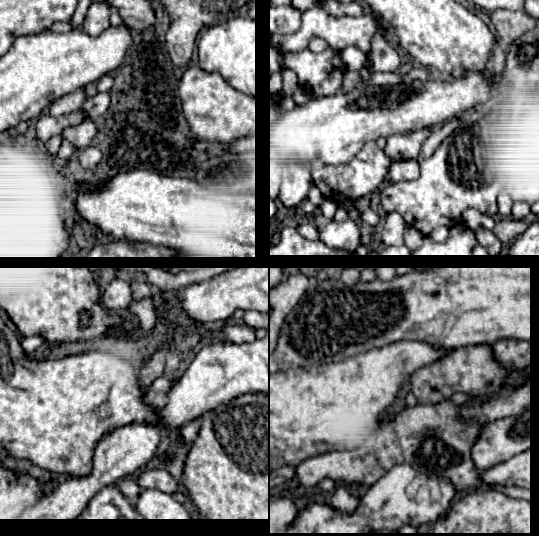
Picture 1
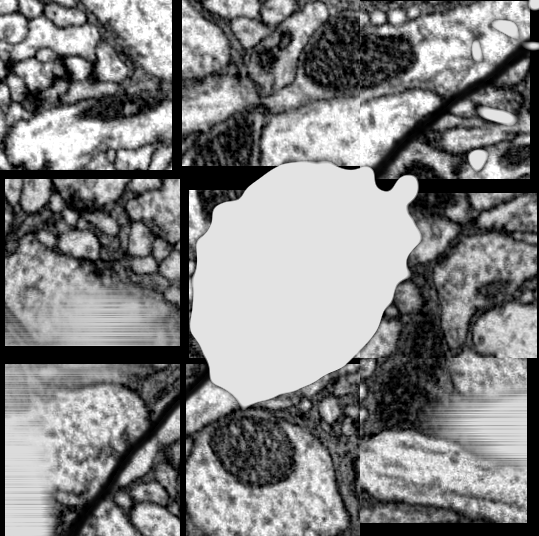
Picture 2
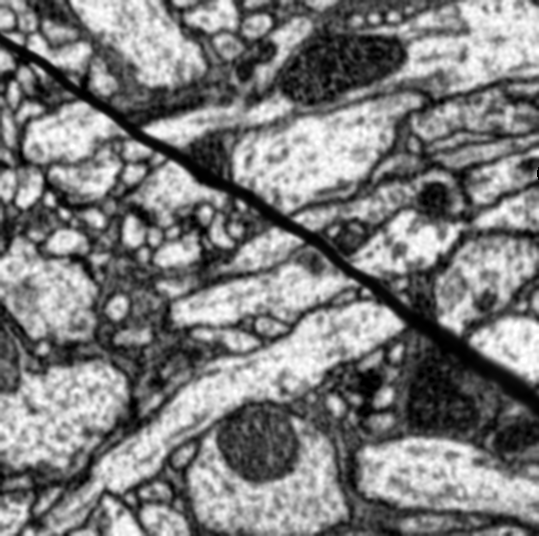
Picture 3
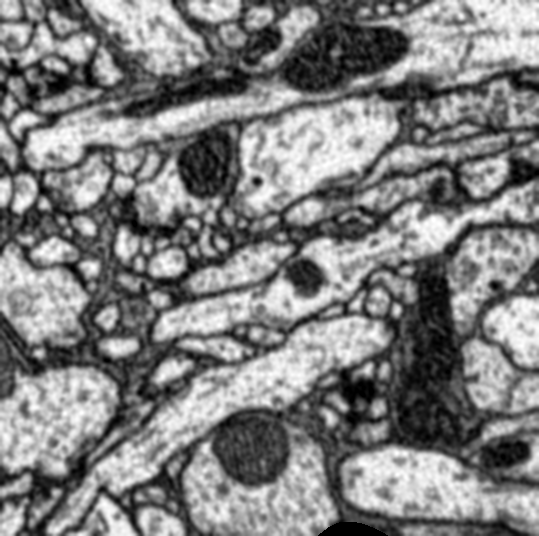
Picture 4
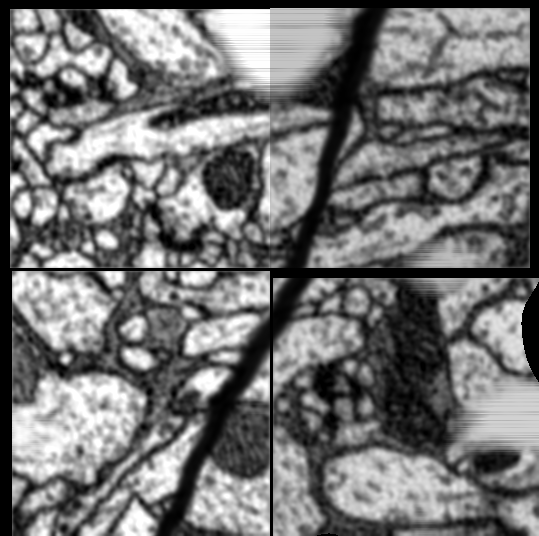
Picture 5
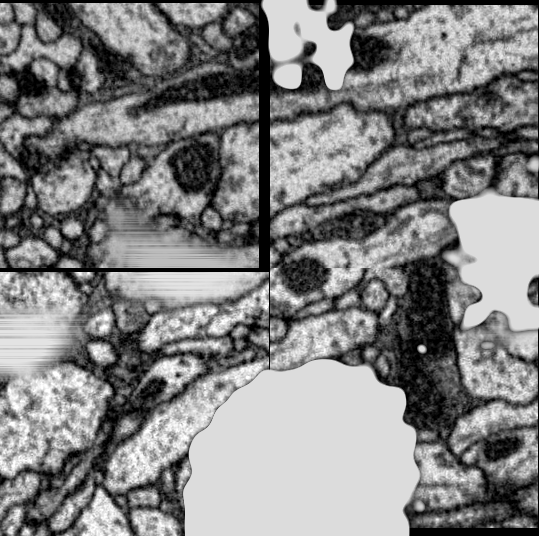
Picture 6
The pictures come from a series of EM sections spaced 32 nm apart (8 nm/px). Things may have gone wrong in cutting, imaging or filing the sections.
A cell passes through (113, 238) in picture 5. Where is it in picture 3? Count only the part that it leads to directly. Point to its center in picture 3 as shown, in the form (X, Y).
(91, 216)

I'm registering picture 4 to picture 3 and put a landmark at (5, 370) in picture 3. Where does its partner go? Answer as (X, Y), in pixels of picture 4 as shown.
(1, 376)

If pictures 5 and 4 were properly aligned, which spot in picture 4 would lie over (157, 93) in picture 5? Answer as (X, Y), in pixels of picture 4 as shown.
(137, 81)

